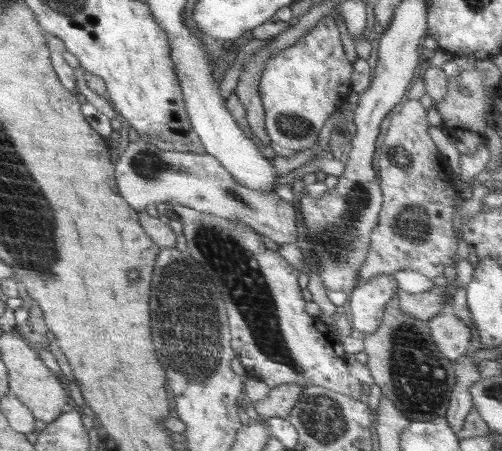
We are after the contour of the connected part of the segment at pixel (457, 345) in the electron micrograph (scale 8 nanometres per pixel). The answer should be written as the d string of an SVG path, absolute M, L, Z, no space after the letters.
M451 311L428 320L430 332L439 350L449 359L465 357L470 347L470 328Z

